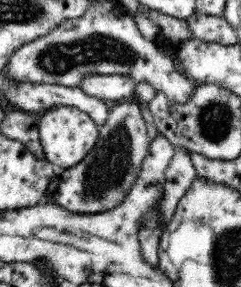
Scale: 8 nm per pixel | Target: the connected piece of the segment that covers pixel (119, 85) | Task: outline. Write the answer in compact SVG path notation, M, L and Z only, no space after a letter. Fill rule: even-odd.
M100 74L86 77L79 86L88 96L104 101L136 100L137 82L124 74Z

